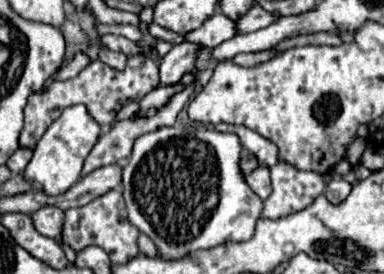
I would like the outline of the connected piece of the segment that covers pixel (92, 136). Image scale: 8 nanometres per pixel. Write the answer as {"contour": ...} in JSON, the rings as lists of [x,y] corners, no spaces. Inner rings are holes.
{"contour":[[[83,104],[69,106],[69,108],[65,108],[61,112],[61,116],[47,128],[43,138],[37,142],[33,158],[27,164],[23,174],[33,184],[37,182],[43,188],[45,194],[49,194],[49,196],[63,194],[79,180],[81,168],[83,168],[83,160],[93,150],[93,146],[97,144],[99,136],[101,136],[101,126],[91,118],[89,110]]]}

